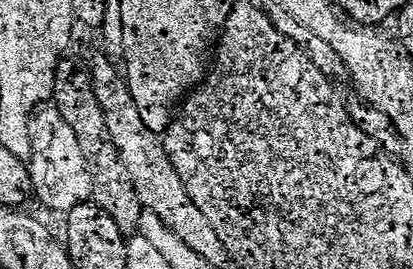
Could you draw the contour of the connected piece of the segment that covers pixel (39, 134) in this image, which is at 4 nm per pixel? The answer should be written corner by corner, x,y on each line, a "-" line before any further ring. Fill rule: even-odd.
43,105
29,119
29,126
28,182
32,187
32,194
34,186
35,196
48,209
62,210
61,212
68,212
72,208
89,203
92,198
92,187
86,157
84,152
80,152
80,140
76,140
76,132
72,132
72,128
58,111
57,105

